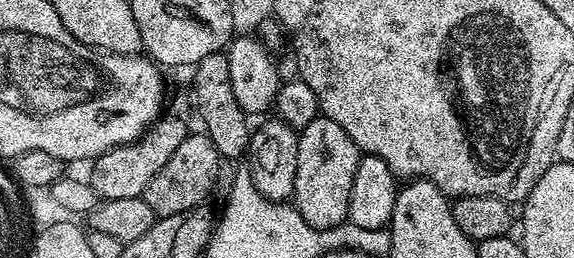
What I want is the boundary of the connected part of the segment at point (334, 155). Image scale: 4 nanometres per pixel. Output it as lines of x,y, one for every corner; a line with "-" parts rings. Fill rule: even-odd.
320,114
299,132
297,174
293,206
314,228
336,228
347,220
349,194
353,190
353,174
357,174
359,148
337,122

